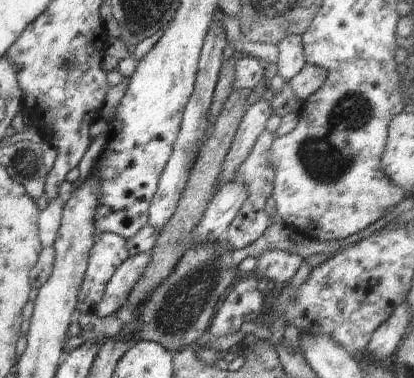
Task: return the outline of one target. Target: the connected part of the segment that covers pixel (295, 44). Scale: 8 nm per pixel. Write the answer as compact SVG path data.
M302 35L286 36L278 45L279 56L276 65L278 75L289 81L297 76L307 64L302 45Z

